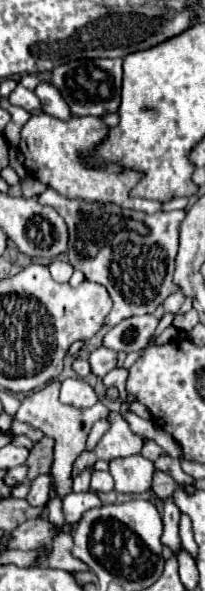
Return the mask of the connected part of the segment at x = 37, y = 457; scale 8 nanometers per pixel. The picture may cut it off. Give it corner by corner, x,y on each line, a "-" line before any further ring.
44,437
40,443
34,445
34,449
30,451
30,457
26,461
26,465
30,467
28,481
34,481
38,475
50,475
52,451
54,451
54,439
50,439
50,437

